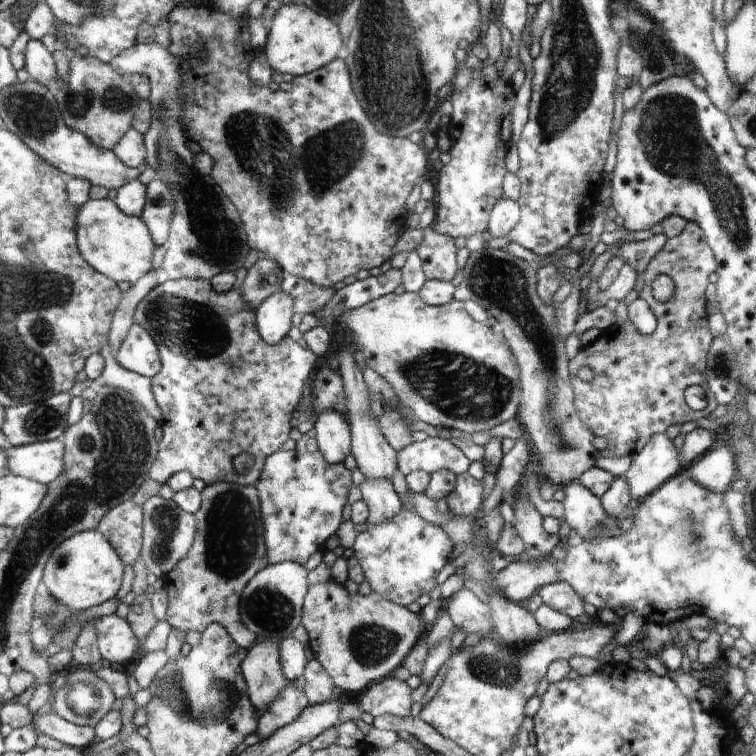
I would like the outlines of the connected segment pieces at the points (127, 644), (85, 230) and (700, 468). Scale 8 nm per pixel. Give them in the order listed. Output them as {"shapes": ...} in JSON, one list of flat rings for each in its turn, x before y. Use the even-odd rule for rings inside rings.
{"shapes":[[[116,614,96,618,98,648,107,663,124,664,134,656,141,642,126,619]],[[88,199,80,205,78,214,78,245,83,258,88,258,100,274,116,282,135,283,152,268,152,238,142,218,128,216,119,205,109,199]],[[728,443,714,446,687,470,700,486,724,494,737,479,734,452]]]}

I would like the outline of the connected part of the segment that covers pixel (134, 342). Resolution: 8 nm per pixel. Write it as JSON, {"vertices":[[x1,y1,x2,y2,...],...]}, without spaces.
{"vertices":[[136,323,130,327,114,358,122,368,150,379,162,368,158,344,142,325]]}

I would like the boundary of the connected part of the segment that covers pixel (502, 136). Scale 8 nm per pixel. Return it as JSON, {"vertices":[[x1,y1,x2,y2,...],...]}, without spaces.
{"vertices":[[486,58,480,62,481,68,474,68,468,86,462,90,453,92,451,98,453,113,450,117,447,133,453,142,449,150,451,160,444,165,440,172,437,183,435,197,435,219,432,224,436,232,446,234,450,238,470,238,474,234,490,228,491,213,495,206,503,198,503,181,507,176,504,168,504,156,506,148,510,144,510,110,514,106,514,90,506,88,508,84,500,78,500,74,494,70,495,63,489,65,491,60]]}

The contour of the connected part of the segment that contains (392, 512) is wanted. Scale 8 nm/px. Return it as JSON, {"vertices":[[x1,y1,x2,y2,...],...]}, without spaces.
{"vertices":[[367,478,358,486,363,501,369,510,367,522,370,524,386,524,400,512,403,504,396,494,390,480,370,480]]}

